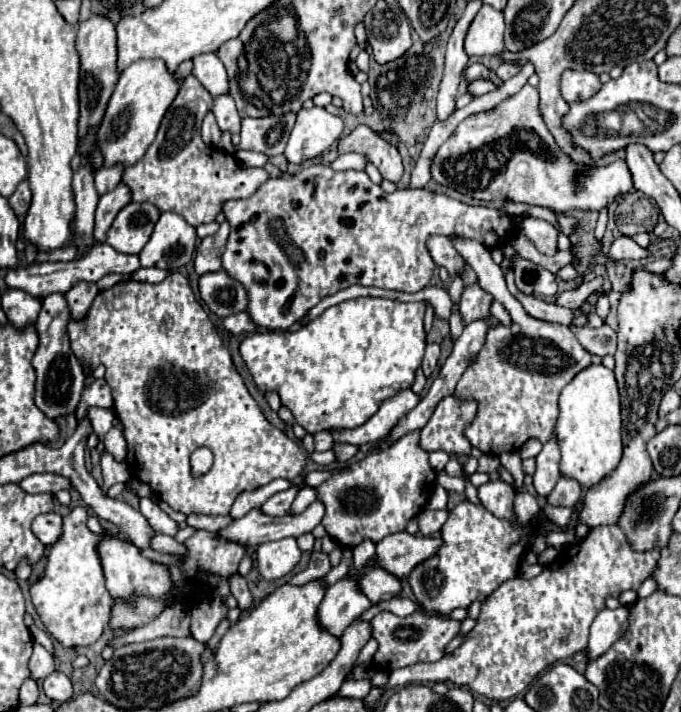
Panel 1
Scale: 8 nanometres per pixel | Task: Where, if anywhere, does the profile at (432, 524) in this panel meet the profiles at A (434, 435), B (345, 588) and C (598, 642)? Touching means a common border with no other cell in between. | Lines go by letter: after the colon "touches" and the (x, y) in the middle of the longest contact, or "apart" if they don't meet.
A: apart
B: apart
C: apart

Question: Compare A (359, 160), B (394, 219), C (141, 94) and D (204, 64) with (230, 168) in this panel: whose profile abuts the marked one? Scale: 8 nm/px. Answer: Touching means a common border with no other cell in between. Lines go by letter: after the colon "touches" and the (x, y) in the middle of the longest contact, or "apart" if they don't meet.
A: apart
B: touches (244, 197)
C: touches (157, 129)
D: touches (202, 86)

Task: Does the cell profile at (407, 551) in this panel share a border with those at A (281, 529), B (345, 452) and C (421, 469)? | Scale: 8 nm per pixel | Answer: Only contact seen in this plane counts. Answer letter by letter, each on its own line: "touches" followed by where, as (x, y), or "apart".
A: apart
B: apart
C: touches (390, 534)

